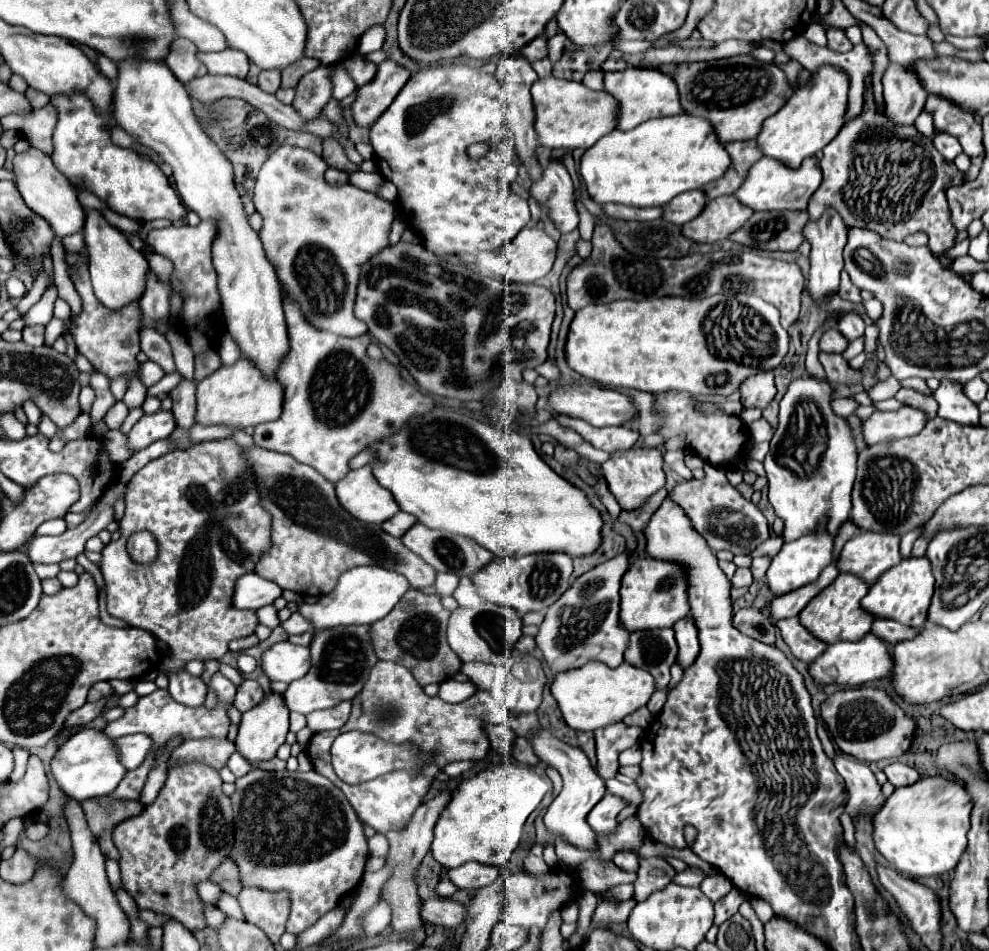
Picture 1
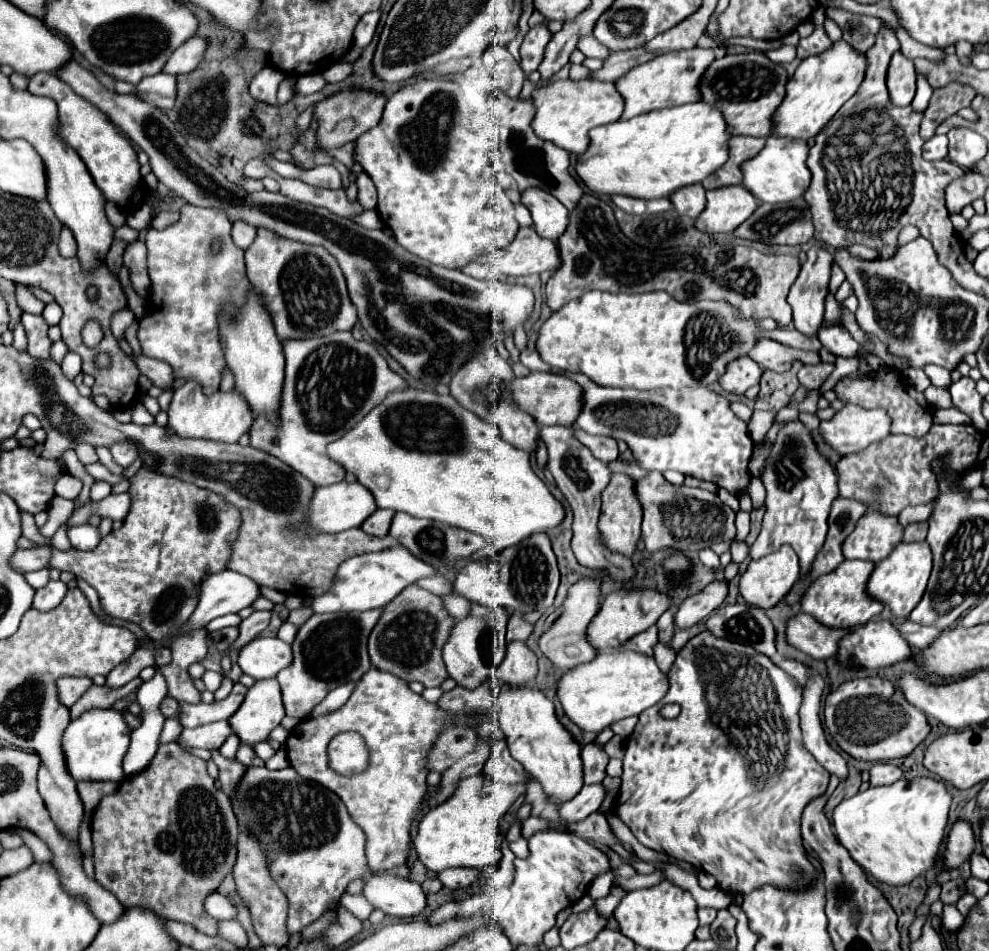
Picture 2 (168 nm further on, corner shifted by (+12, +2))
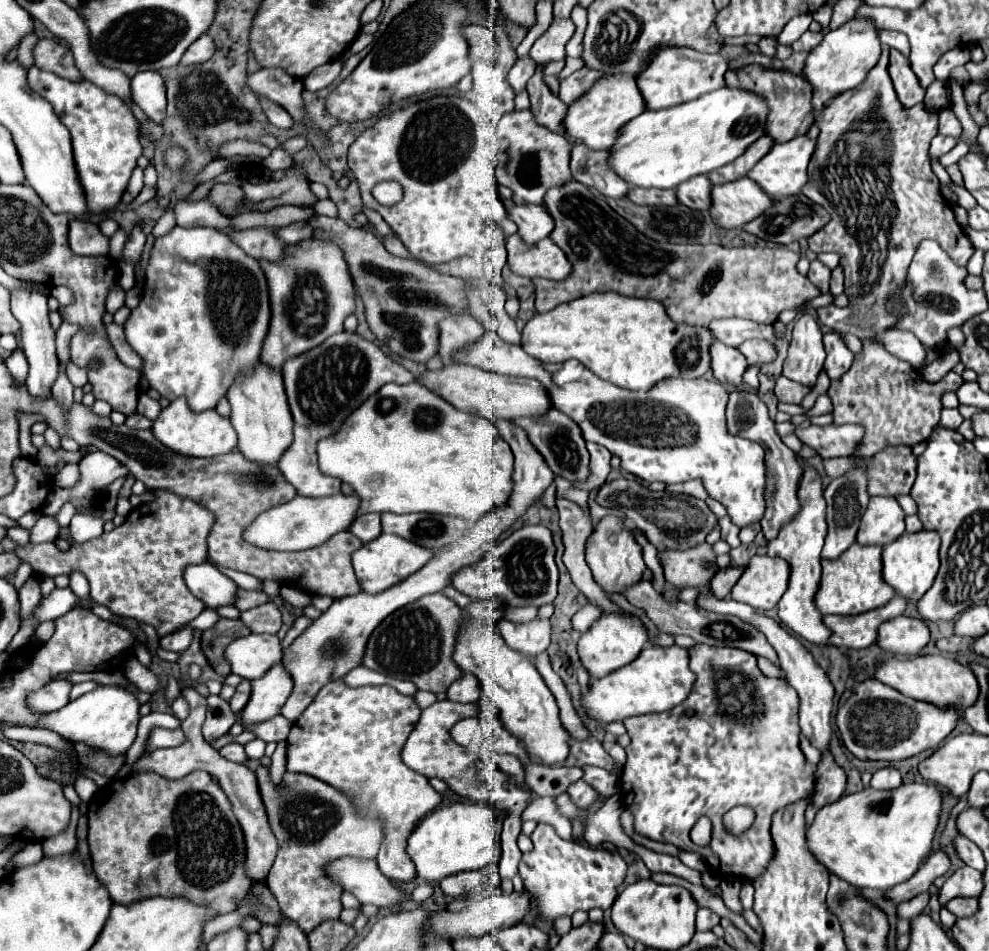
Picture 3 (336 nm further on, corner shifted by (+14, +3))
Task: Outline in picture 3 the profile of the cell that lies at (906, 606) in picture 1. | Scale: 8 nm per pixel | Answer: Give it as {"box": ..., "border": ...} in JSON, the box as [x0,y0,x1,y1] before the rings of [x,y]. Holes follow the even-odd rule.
{"box":[882,530,940,602],"border":[[[920,530],[914,534],[904,532],[898,540],[890,542],[882,552],[884,580],[896,590],[896,594],[908,598],[910,602],[918,602],[934,582],[934,576],[938,574],[940,568],[938,548],[940,548],[940,536],[934,530]]]}

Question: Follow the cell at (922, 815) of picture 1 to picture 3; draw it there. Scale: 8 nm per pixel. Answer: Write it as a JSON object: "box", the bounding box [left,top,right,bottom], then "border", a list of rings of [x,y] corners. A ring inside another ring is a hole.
{"box":[806,782,942,890],"border":[[[912,782],[904,784],[896,790],[874,790],[864,788],[856,794],[842,796],[840,800],[824,806],[818,810],[816,820],[806,832],[806,846],[812,856],[822,862],[830,872],[838,878],[846,880],[856,888],[876,888],[876,890],[890,890],[892,886],[906,882],[918,866],[924,862],[932,848],[934,830],[938,826],[942,796],[934,784],[928,782]]]}

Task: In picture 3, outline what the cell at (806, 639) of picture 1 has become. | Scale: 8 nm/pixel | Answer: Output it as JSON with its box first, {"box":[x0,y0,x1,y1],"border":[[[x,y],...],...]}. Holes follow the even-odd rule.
{"box":[824,596,908,648],"border":[[[894,596],[886,606],[858,616],[824,616],[826,626],[832,630],[830,644],[838,648],[868,648],[878,638],[878,626],[890,618],[902,616],[908,600]]]}

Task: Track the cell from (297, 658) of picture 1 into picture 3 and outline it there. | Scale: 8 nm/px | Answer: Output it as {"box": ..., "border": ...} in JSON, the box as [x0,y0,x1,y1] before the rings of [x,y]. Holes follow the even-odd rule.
{"box":[226,634,282,680],"border":[[[248,634],[226,648],[226,662],[232,672],[246,680],[262,678],[280,660],[282,646],[278,636],[272,634]]]}

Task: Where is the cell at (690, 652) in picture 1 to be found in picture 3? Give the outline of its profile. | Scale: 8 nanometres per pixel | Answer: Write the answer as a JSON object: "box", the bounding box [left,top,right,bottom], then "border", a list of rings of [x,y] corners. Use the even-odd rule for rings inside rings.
{"box":[712,566,746,598],"border":[[[728,566],[728,568],[720,570],[720,572],[714,576],[714,580],[712,580],[712,590],[714,590],[714,594],[716,594],[718,598],[728,596],[730,590],[732,590],[732,586],[738,582],[738,578],[742,576],[744,570],[746,570],[744,566]]]}

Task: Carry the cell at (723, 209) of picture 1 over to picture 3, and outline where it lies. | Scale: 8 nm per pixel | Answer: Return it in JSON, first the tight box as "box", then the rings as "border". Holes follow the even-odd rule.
{"box":[710,176,774,228],"border":[[[744,176],[740,180],[712,188],[710,214],[714,222],[724,228],[742,228],[766,212],[770,204],[774,204],[774,200],[764,194],[754,180]]]}

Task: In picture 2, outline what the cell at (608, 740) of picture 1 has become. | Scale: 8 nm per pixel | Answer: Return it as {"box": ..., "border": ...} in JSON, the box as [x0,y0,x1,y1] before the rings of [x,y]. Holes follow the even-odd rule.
{"box":[582,741,610,783],"border":[[[592,741],[582,751],[584,761],[584,783],[602,783],[606,777],[606,765],[610,761],[604,745]]]}

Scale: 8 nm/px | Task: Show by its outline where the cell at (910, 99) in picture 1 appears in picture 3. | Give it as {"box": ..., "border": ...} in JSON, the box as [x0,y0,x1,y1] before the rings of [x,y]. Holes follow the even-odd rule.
{"box":[888,50,924,108],"border":[[[890,50],[890,62],[888,62],[888,74],[892,78],[894,90],[898,94],[898,100],[910,108],[924,100],[924,88],[918,84],[918,78],[914,76],[910,62],[904,54],[898,50]]]}

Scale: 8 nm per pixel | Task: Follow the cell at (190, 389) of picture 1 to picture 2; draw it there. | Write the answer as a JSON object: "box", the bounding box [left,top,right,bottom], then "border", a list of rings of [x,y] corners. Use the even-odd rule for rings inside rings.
{"box":[134,355,174,391],"border":[[[144,355],[140,357],[134,357],[140,373],[144,373],[156,387],[160,389],[168,389],[172,391],[172,383],[174,383],[174,373],[172,373],[172,367],[164,361],[158,361],[158,359],[148,359]]]}

